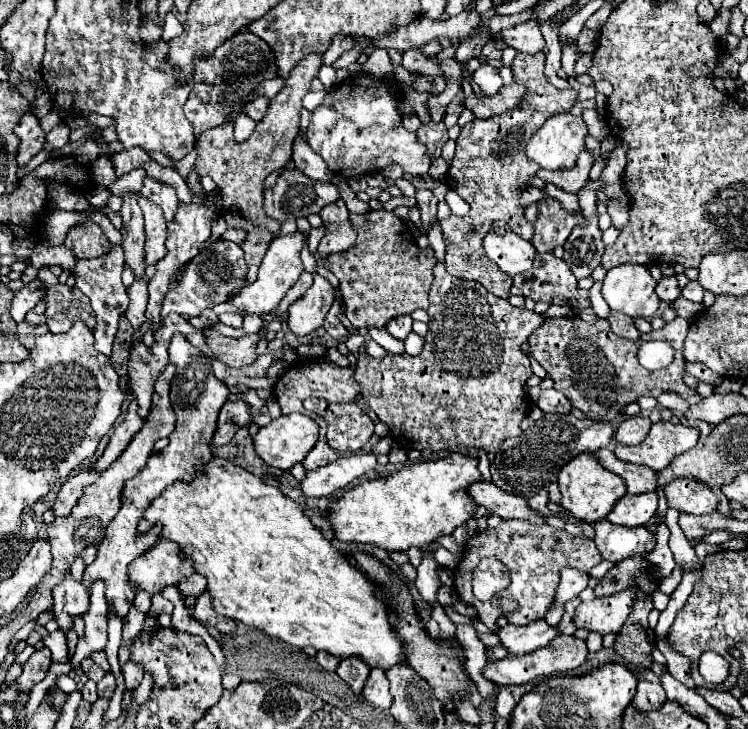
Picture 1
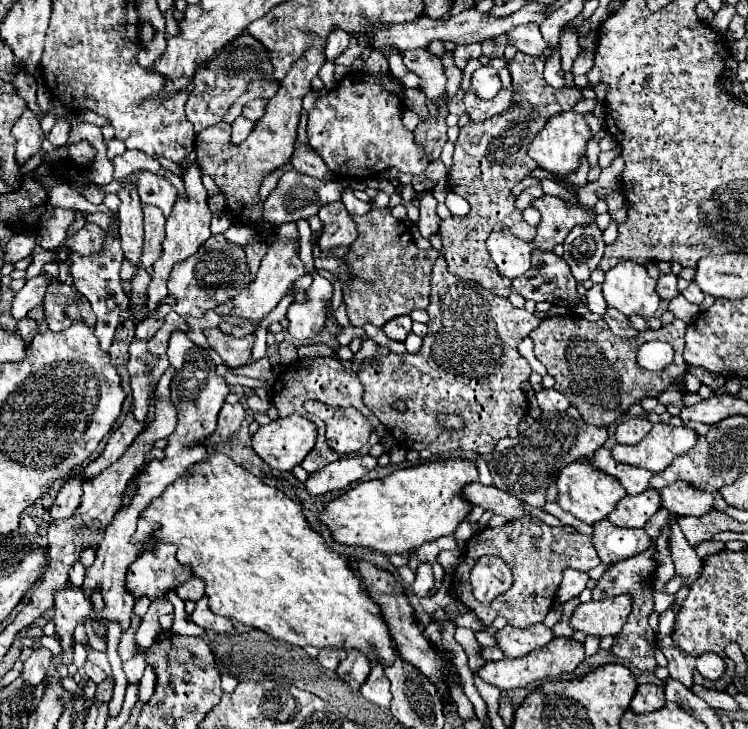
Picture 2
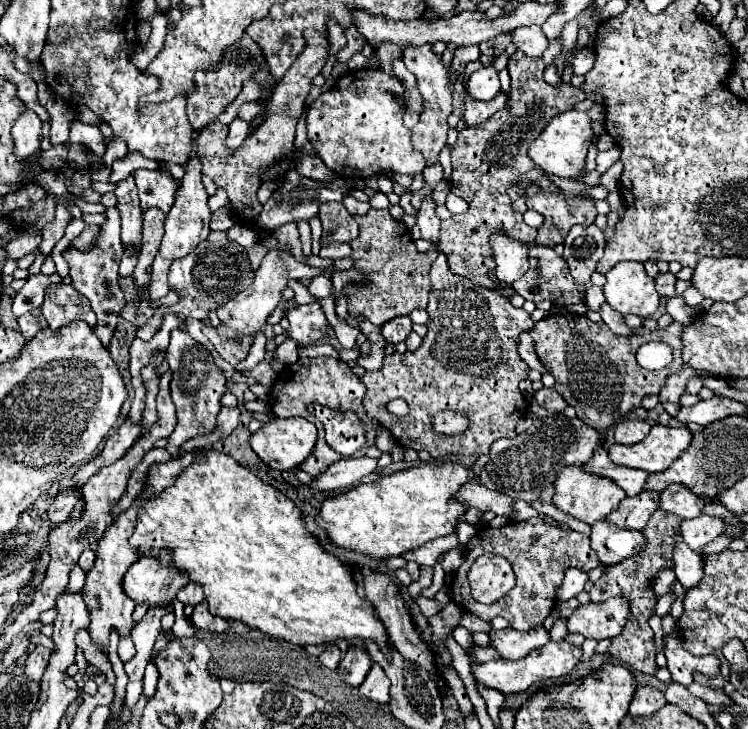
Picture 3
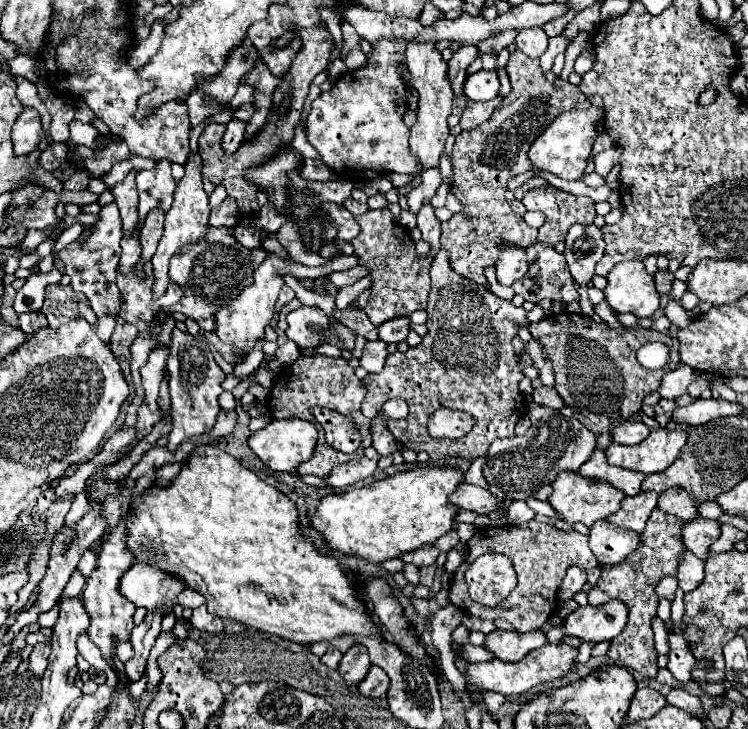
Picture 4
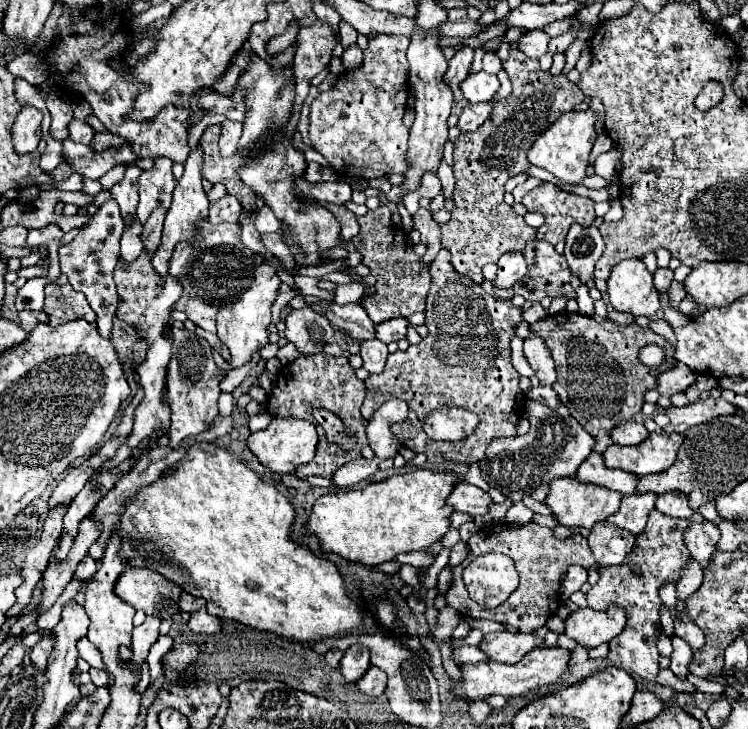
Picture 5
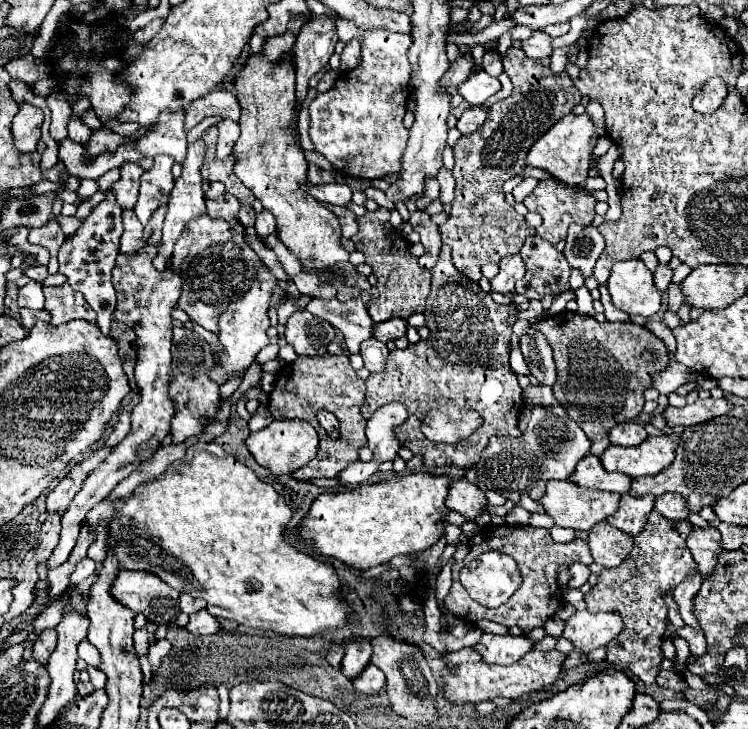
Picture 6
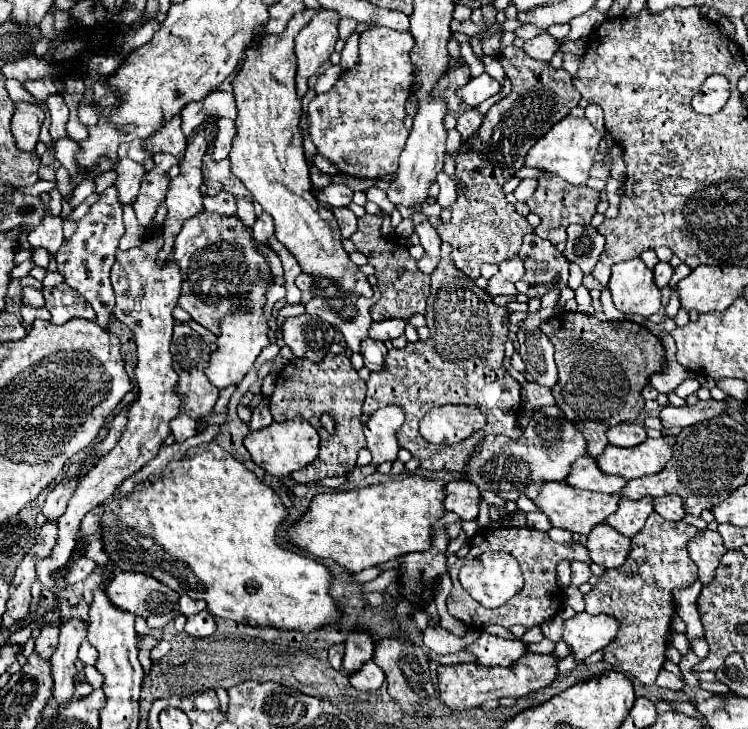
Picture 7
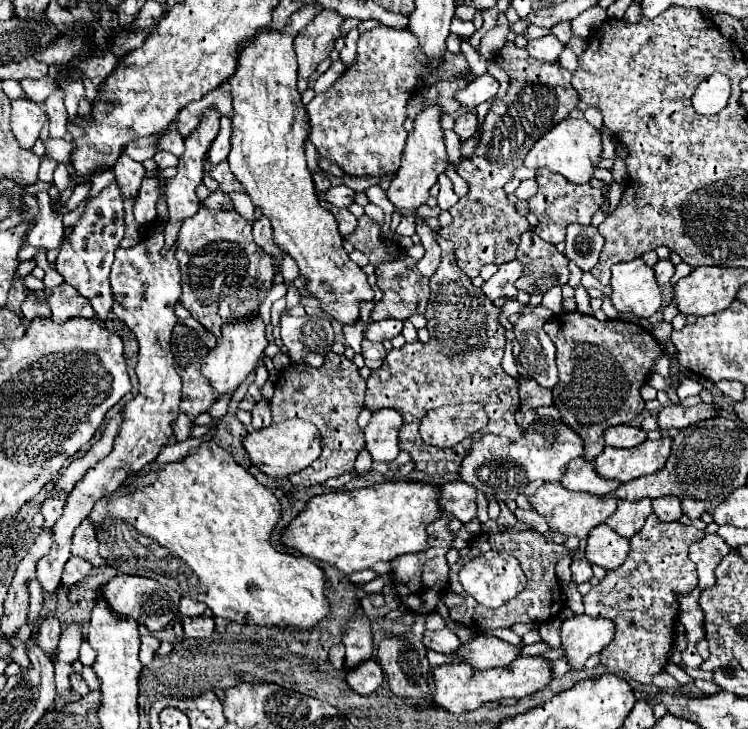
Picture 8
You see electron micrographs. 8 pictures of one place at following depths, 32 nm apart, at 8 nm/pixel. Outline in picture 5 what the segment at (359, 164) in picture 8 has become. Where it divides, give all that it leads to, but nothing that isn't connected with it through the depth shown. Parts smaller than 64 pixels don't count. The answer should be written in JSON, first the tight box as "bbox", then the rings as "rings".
{"bbox":[310,36,409,178],"rings":[[[376,36],[368,40],[364,64],[338,76],[328,92],[312,102],[310,144],[344,178],[380,178],[392,172],[408,172],[409,129],[402,124],[408,96],[406,36]]]}

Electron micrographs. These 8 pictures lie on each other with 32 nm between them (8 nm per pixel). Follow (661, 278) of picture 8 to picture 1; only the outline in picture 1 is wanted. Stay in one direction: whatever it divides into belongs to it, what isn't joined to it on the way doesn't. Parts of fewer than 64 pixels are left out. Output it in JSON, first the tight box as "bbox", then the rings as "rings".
{"bbox":[656,276,680,304],"rings":[[[664,276],[660,282],[658,282],[658,286],[656,286],[656,294],[658,294],[658,298],[662,300],[662,302],[666,302],[666,304],[672,304],[676,298],[680,298],[680,286],[678,286],[678,282],[676,282],[676,278],[674,276]]]}

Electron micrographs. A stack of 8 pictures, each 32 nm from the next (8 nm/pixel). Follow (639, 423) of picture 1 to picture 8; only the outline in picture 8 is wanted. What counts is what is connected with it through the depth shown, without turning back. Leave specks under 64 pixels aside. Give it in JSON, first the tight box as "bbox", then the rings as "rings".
{"bbox":[604,424,646,448],"rings":[[[620,424],[614,428],[608,428],[608,432],[604,432],[606,444],[614,446],[614,448],[632,448],[638,446],[646,440],[646,432],[640,426],[632,426],[632,424]]]}

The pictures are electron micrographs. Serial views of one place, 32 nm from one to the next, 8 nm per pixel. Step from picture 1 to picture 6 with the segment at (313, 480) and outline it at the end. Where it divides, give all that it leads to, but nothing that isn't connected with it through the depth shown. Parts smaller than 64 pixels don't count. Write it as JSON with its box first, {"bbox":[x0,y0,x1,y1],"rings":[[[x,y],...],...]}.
{"bbox":[336,460,378,486],"rings":[[[356,460],[356,462],[350,462],[348,468],[340,470],[336,480],[340,486],[358,486],[362,482],[366,482],[374,472],[378,470],[378,462],[376,460],[370,460],[370,462],[362,462],[362,460]]]}

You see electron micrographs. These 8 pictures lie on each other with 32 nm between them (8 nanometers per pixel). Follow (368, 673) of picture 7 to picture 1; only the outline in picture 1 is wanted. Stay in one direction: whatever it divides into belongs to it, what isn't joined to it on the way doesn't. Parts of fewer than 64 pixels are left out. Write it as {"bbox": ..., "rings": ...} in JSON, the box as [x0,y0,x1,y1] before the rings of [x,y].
{"bbox":[361,668,392,710],"rings":[[[372,668],[370,678],[368,678],[361,695],[364,696],[368,704],[372,704],[376,708],[382,708],[382,710],[390,710],[392,694],[390,694],[389,688],[390,683],[386,678],[386,674],[384,674],[384,670]]]}

